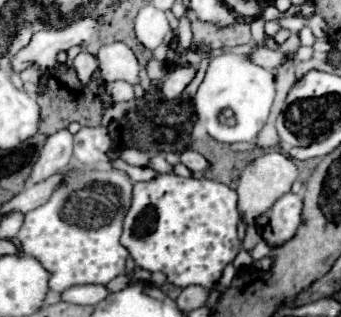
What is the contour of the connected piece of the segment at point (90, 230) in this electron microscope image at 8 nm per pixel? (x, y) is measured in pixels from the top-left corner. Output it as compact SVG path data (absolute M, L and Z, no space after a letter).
M66 167L64 183L54 189L52 197L40 205L38 209L24 215L24 223L18 231L20 249L42 263L42 267L50 273L50 289L62 293L72 285L84 283L100 283L108 285L114 277L126 271L126 247L120 245L122 221L126 217L126 209L130 209L132 201L132 179L118 169L96 169L96 167Z

